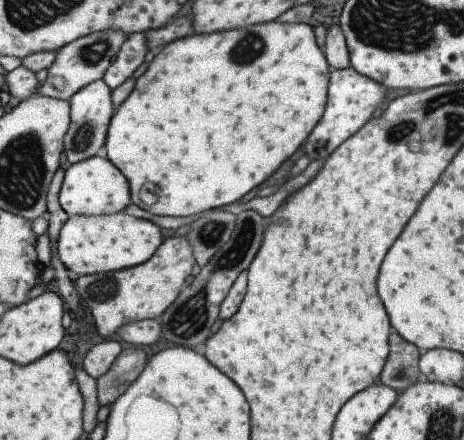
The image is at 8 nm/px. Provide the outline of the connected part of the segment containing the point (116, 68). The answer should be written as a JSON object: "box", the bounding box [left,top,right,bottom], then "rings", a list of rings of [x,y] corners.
{"box":[102,34,146,90],"rings":[[[129,34],[117,56],[105,71],[102,81],[109,87],[109,90],[116,89],[131,77],[132,73],[141,65],[146,49],[146,39],[143,34]]]}

